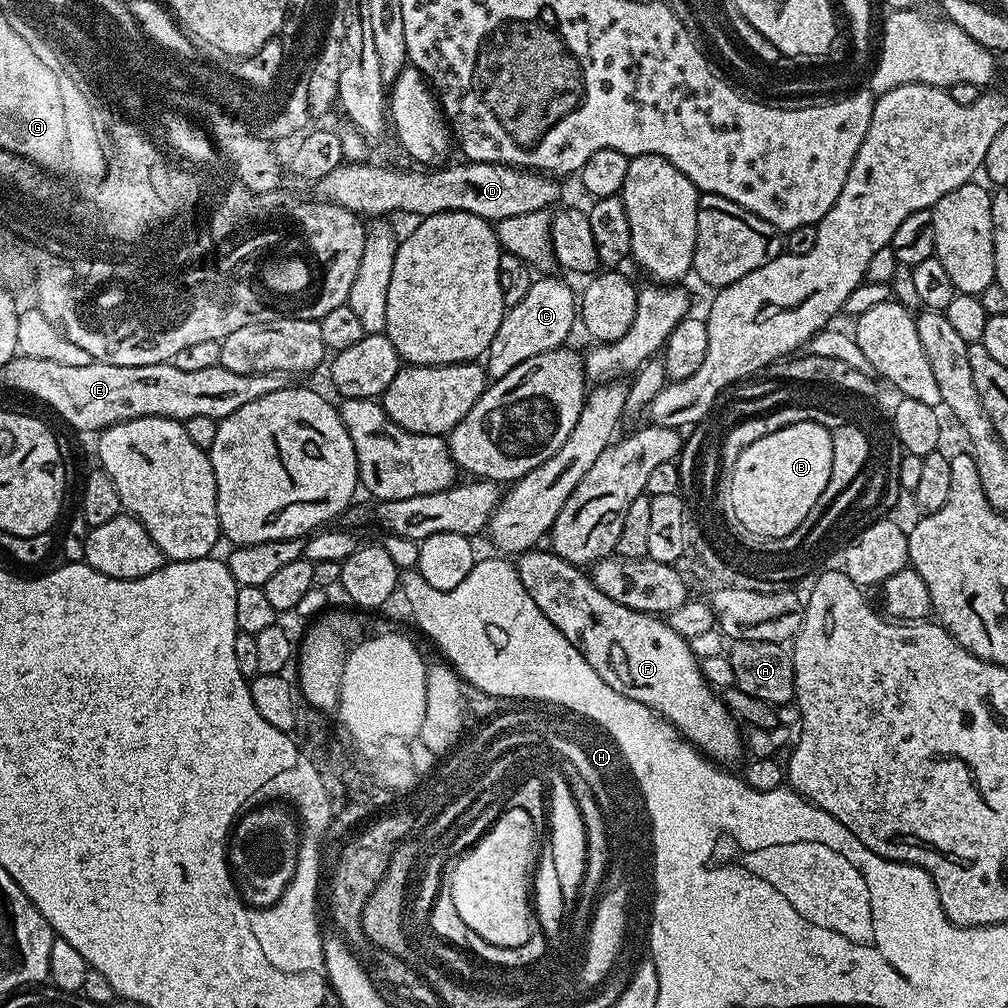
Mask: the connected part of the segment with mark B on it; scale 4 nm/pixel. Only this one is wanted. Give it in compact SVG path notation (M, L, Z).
M814 421L798 422L751 442L734 464L730 486L726 490L733 514L743 519L744 524L749 524L752 532L768 532L775 539L796 531L814 509L822 490L826 490L826 482L830 482L830 457L833 454L831 431Z

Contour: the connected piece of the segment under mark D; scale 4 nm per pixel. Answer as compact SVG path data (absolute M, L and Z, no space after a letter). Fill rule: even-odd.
M474 160L456 164L453 168L440 166L435 170L406 172L402 168L379 168L376 164L368 163L345 162L330 174L326 174L326 178L318 184L319 199L329 204L342 206L351 212L363 214L368 218L384 218L389 215L387 212L409 212L410 215L416 216L415 218L433 216L439 212L469 212L483 220L499 222L506 218L514 218L518 214L551 209L551 204L560 196L561 181L559 179L527 168L513 168L511 164L491 164Z

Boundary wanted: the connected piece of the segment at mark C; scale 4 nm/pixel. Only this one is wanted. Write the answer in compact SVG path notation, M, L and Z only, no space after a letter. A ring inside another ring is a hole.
M548 276L545 280L533 279L530 290L526 290L526 298L518 302L518 306L507 309L498 326L498 334L494 334L494 342L490 342L486 353L486 376L489 381L500 380L514 366L522 366L526 358L538 358L538 354L546 354L550 350L561 347L564 340L572 332L572 323L578 320L578 296L564 280L555 280Z

